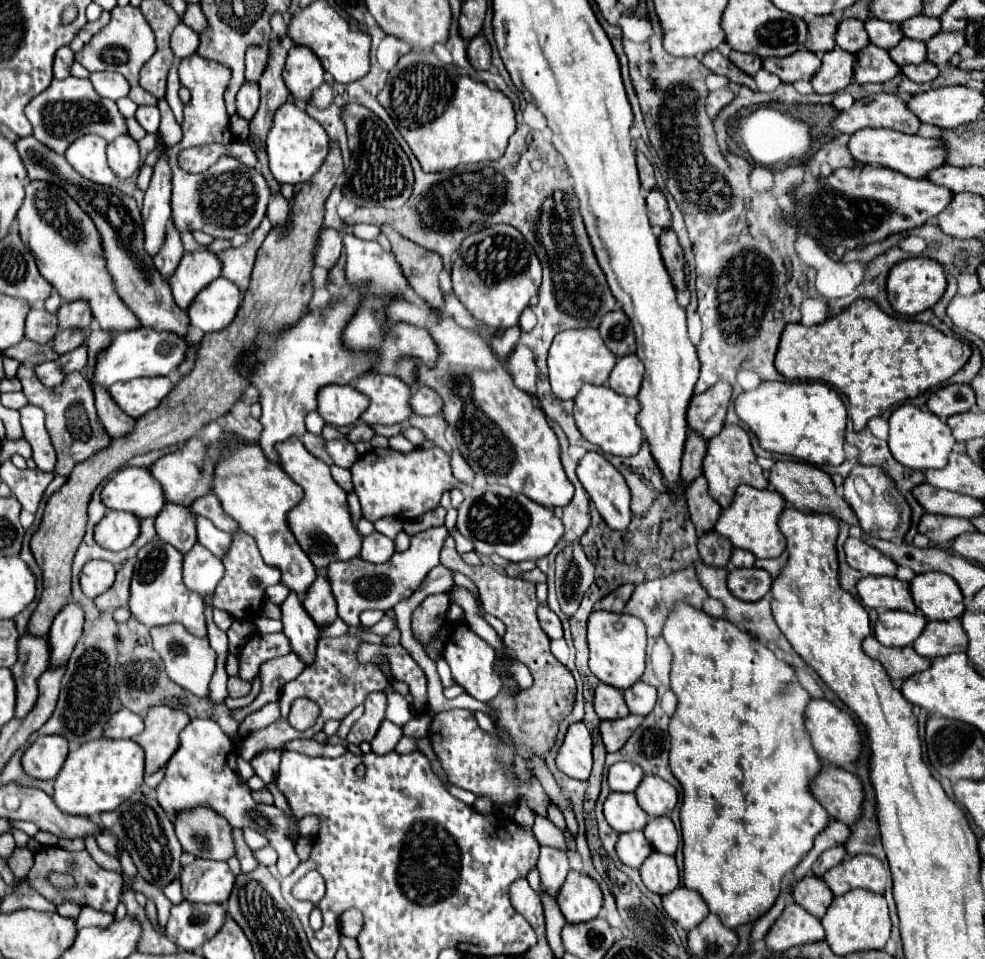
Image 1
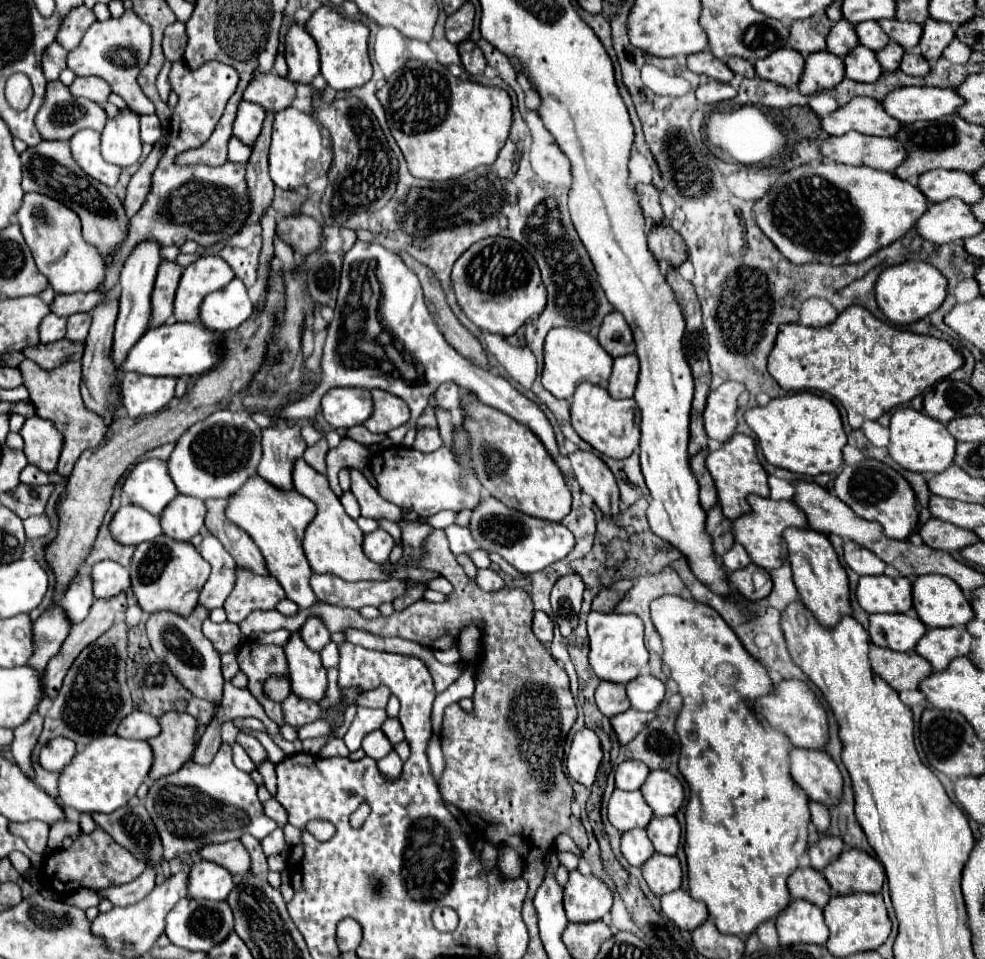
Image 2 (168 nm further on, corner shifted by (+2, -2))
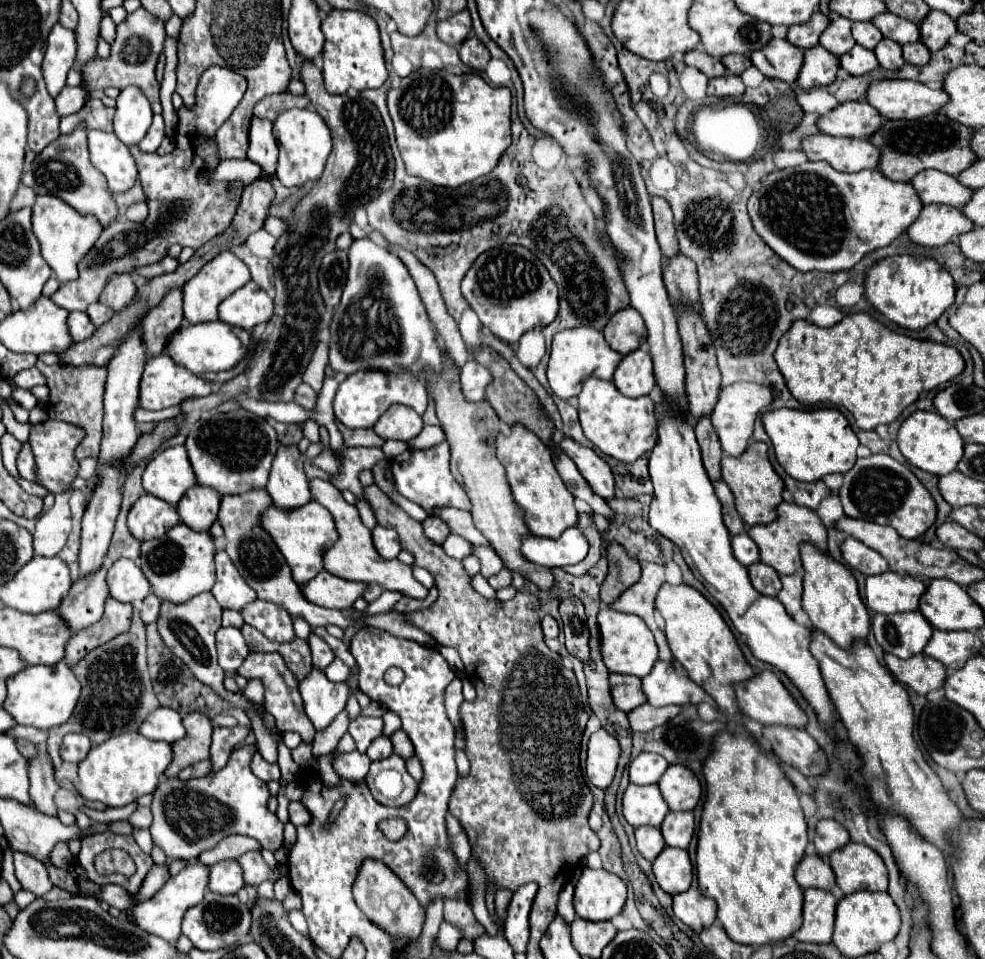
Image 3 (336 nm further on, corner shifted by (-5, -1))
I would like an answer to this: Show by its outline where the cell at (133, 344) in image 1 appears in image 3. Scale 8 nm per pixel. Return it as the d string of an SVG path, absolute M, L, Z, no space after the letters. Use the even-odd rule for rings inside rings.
M206 321L206 323L196 323L188 327L180 327L174 331L168 341L166 341L166 355L178 365L194 375L202 375L208 371L224 371L234 367L238 361L244 359L244 355L250 349L250 333L238 327L232 327L222 321Z

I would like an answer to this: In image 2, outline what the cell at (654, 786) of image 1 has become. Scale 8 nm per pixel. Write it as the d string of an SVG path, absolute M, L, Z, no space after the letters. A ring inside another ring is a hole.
M665 770L651 772L641 792L655 816L673 816L685 800L683 784Z

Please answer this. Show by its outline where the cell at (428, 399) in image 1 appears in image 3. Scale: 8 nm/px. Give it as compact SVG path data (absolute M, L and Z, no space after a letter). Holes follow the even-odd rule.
M468 361L460 371L462 395L466 397L466 401L472 401L472 403L484 399L484 389L490 381L492 381L492 375L488 373L488 369L478 365L476 361Z

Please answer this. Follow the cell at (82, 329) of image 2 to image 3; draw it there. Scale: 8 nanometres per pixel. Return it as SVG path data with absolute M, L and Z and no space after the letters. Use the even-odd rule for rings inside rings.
M92 303L86 313L88 313L88 317L92 319L92 325L94 325L94 327L100 327L102 323L106 323L106 321L112 317L112 311L108 311L108 307L104 307L104 305L100 305L100 303Z

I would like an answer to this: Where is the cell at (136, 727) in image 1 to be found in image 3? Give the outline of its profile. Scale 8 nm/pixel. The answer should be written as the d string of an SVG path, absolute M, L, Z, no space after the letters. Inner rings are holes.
M158 707L156 711L152 711L148 715L148 719L140 725L138 729L140 735L148 737L148 739L156 739L156 741L166 741L166 743L174 743L176 739L180 739L186 731L182 727L182 717L168 709L168 707Z

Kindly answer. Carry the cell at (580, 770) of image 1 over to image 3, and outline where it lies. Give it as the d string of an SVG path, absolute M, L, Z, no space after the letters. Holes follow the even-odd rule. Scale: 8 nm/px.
M598 729L596 733L590 735L586 773L596 787L606 789L612 783L618 757L620 757L620 747L612 735L608 735L604 729Z

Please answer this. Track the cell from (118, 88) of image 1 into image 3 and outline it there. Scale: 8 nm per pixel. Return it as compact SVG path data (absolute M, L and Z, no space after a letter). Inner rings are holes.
M64 87L60 91L60 95L56 97L56 109L58 109L58 115L70 115L74 111L78 111L82 105L84 105L84 99L86 99L86 91L84 87Z

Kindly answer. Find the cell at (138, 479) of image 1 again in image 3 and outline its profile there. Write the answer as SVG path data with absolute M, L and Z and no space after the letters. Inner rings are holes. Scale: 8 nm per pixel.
M182 445L160 451L146 465L142 475L144 491L172 505L176 505L180 497L194 485L196 477L190 467L186 449Z

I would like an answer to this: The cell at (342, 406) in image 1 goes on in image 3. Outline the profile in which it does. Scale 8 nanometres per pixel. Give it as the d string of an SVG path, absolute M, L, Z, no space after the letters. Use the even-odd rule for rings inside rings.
M358 371L354 375L348 375L338 385L338 391L334 397L334 413L336 413L336 419L350 429L374 427L378 417L392 403L408 405L418 415L424 415L428 406L426 387L422 383L416 383L416 379L404 379L404 375L384 375L382 371Z

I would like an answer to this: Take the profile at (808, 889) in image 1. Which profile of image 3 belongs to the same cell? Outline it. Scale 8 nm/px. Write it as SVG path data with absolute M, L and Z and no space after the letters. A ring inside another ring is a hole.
M806 855L800 861L800 865L796 869L796 881L802 889L816 887L822 891L830 891L832 885L836 885L830 865L824 859L820 859L818 855Z

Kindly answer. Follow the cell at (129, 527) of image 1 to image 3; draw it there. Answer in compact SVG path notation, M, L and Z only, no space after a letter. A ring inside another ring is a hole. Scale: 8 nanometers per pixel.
M142 495L128 513L128 529L138 541L166 535L166 531L170 531L176 523L180 523L176 507L152 495Z

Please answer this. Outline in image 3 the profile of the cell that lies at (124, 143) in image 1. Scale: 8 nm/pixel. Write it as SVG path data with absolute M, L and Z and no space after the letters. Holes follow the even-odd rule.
M128 87L120 93L114 115L114 133L124 145L138 145L152 123L152 109L138 87Z

